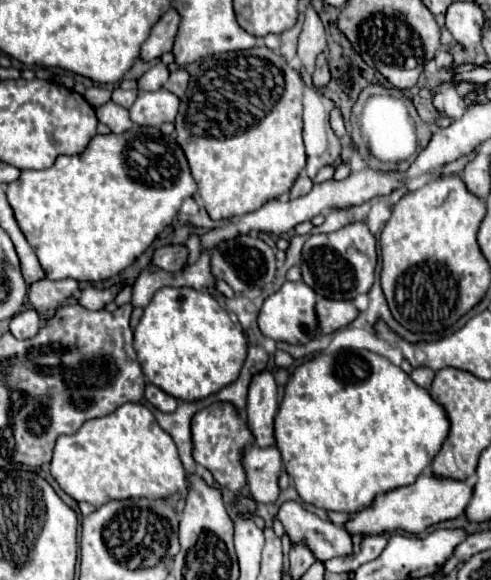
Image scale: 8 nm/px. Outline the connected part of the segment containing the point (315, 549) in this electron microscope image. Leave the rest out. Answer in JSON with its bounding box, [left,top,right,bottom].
[278,501,352,561]

